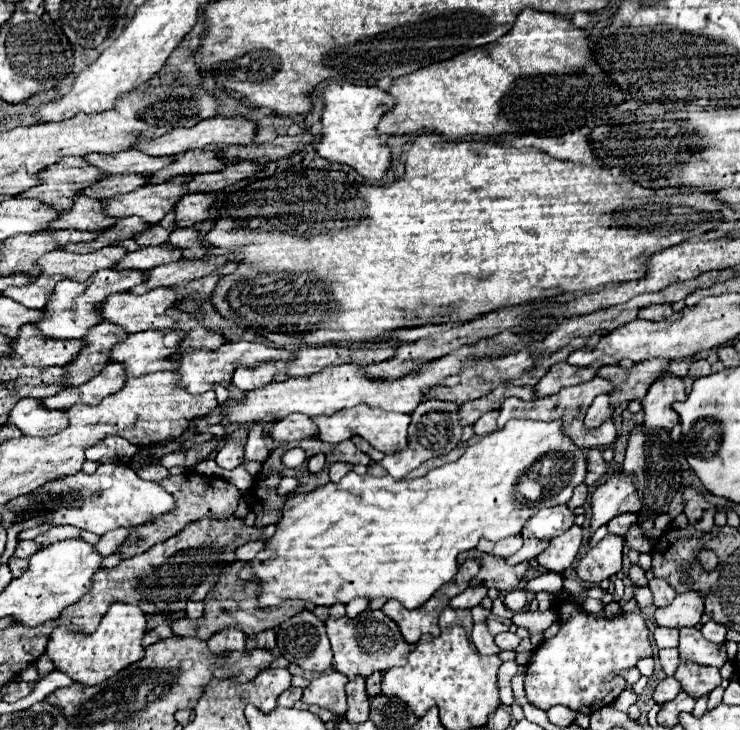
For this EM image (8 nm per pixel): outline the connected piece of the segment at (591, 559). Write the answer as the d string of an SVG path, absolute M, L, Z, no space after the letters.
M607 534L597 546L587 550L577 562L575 572L577 578L587 584L599 584L621 570L621 550L623 538L615 534Z

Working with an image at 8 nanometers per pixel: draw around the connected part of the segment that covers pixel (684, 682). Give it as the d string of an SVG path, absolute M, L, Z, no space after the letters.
M681 664L675 672L675 678L679 680L681 690L693 696L695 700L711 694L721 684L721 676L717 668L707 668L697 664Z

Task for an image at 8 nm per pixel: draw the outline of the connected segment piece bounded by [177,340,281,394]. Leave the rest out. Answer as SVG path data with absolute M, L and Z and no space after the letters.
M239 340L239 342L229 342L225 346L221 346L219 350L203 350L197 349L195 351L185 354L181 358L179 370L177 374L181 376L181 388L185 388L191 394L203 394L207 390L213 390L213 384L219 382L223 384L225 376L233 376L235 368L241 364L253 366L257 362L267 362L267 360L275 360L279 358L279 350L271 350L271 346L263 346L257 342L247 342L247 340Z

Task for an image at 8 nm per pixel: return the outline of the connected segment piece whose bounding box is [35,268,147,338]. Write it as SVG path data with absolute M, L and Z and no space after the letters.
M99 270L95 272L89 280L85 282L73 282L73 280L61 280L55 286L55 292L51 294L45 310L47 318L35 324L45 336L49 338L85 338L89 328L97 326L103 322L103 316L97 312L97 306L107 300L115 292L129 292L133 286L141 284L147 280L147 272L137 272L137 270Z

